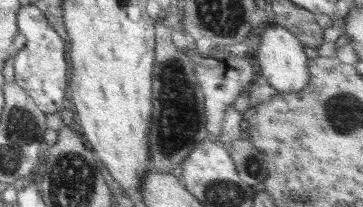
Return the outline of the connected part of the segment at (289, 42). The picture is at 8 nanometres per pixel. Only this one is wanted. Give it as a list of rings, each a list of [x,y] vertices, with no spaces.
[[[273,24],[261,34],[260,44],[258,44],[256,59],[260,65],[259,74],[268,81],[268,84],[277,90],[277,92],[300,92],[308,80],[310,80],[310,71],[308,71],[308,61],[312,52],[306,48],[286,27]]]

